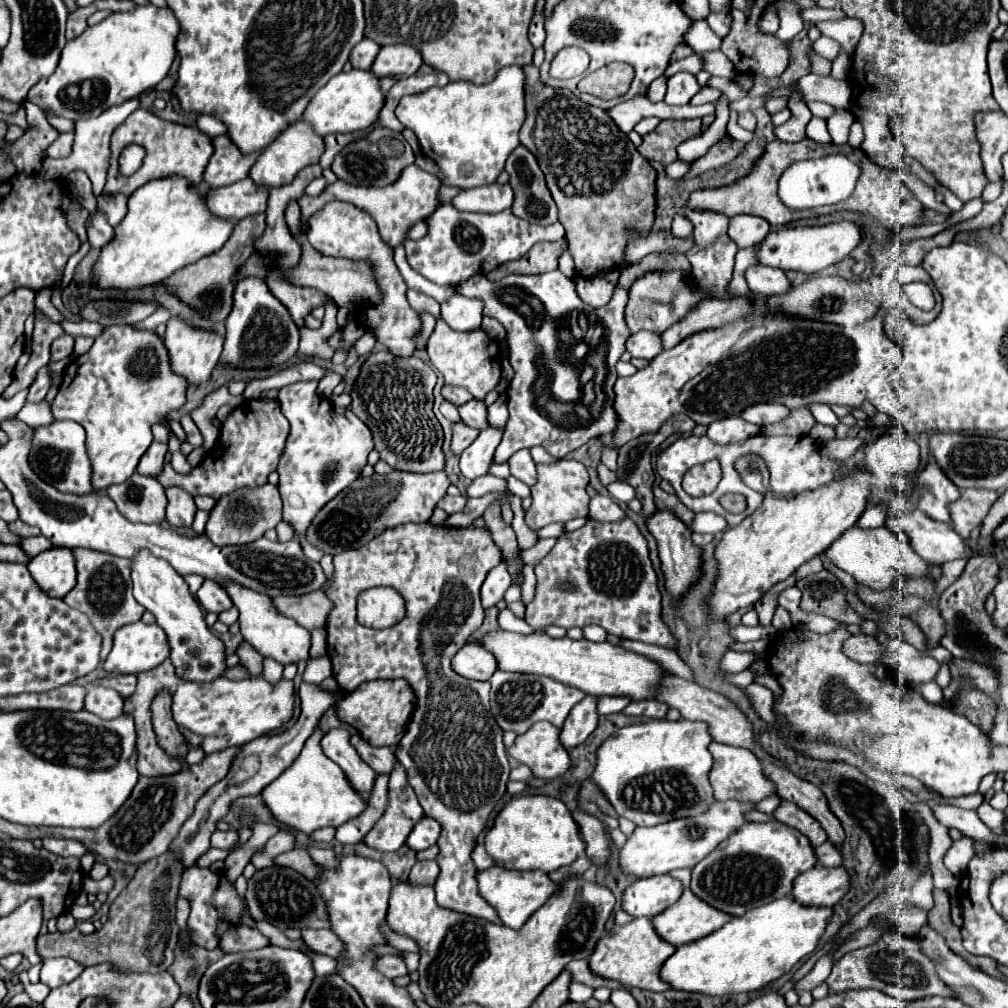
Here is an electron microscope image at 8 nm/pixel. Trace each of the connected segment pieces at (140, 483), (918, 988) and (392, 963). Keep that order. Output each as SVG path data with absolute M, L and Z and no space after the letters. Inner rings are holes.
M134 473L120 485L106 489L108 497L118 505L118 511L134 523L160 523L166 509L164 487L152 479Z
M884 933L876 943L850 951L832 969L826 979L828 993L842 993L850 989L876 989L900 1001L916 1001L928 995L940 995L946 999L956 999L954 989L950 989L938 975L934 961L920 951L916 939L904 937L902 933Z
M384 955L382 961L378 961L378 967L382 969L382 975L386 975L388 979L396 979L400 975L408 975L406 963L402 957L394 957L394 955Z

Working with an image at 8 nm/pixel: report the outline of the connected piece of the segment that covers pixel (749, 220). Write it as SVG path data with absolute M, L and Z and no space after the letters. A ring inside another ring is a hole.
M750 215L732 217L730 225L728 225L728 235L738 245L738 249L760 243L762 237L768 235L768 231L770 231L768 221L764 221L760 217L750 217Z

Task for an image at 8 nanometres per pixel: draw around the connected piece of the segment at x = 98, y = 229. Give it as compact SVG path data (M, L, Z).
M94 213L92 223L88 227L88 239L90 239L92 247L96 247L96 249L102 249L110 241L114 241L114 229L110 229L110 225L106 225L106 221L102 221L102 213Z

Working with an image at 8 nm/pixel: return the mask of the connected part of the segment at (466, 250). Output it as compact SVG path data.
M450 203L438 207L426 219L426 225L428 233L422 239L404 241L406 259L416 273L420 273L432 283L446 287L456 287L474 275L490 273L506 261L520 259L532 245L540 241L556 241L565 236L564 227L559 221L542 229L540 225L530 225L528 221L514 217L510 209L494 215L464 213Z

